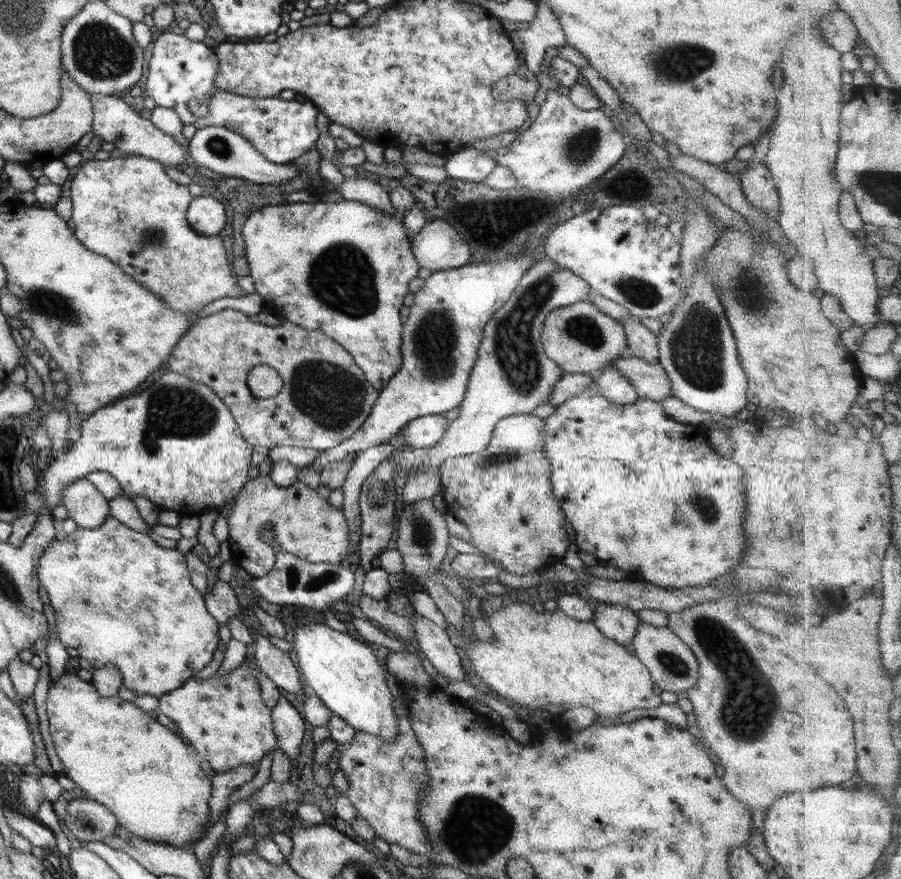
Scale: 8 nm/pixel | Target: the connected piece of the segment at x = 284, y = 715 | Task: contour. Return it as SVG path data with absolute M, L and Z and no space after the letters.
M283 693L275 705L271 706L272 729L275 733L276 748L290 761L299 754L305 724L299 712L287 701Z

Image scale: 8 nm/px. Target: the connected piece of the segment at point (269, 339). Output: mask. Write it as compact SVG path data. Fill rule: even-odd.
M233 309L220 310L219 312L214 312L205 318L200 318L195 324L189 326L189 328L183 333L183 336L179 338L177 344L173 346L171 354L167 359L168 370L191 381L205 385L205 387L211 389L215 393L215 396L221 400L221 403L229 410L231 416L233 416L235 425L239 428L242 434L243 440L247 441L247 444L252 446L252 453L250 456L250 466L257 466L263 459L266 458L267 453L270 448L277 445L293 445L299 448L311 448L313 450L324 451L328 448L334 447L336 444L343 442L346 438L353 435L355 431L358 430L359 426L367 420L367 416L371 413L371 408L373 408L375 400L377 399L378 392L367 383L365 376L362 374L361 370L354 364L351 356L343 350L339 344L330 340L329 337L324 336L322 332L309 331L291 324L291 322L284 320L281 324L276 326L267 326L262 323L251 322L247 318L246 314L242 312L237 312ZM264 365L269 366L271 369L275 370L282 381L282 388L279 390L277 396L273 398L256 398L253 393L249 390L247 386L247 375L249 371L255 368L255 366Z

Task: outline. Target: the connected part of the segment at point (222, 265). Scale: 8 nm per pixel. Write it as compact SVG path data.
M139 155L92 159L82 163L74 169L69 184L72 231L89 252L108 258L139 286L154 292L171 310L190 314L200 311L214 300L242 292L237 286L236 276L227 265L227 254L218 235L200 235L191 230L186 221L187 207L192 201L188 186L171 181L163 168L155 160Z

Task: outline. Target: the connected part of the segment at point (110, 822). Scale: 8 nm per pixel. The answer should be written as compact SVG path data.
M89 798L73 799L68 801L66 813L63 820L60 821L70 833L69 838L78 842L103 842L105 838L111 838L115 835L115 829L119 827L119 822L111 815L102 804L96 803Z

